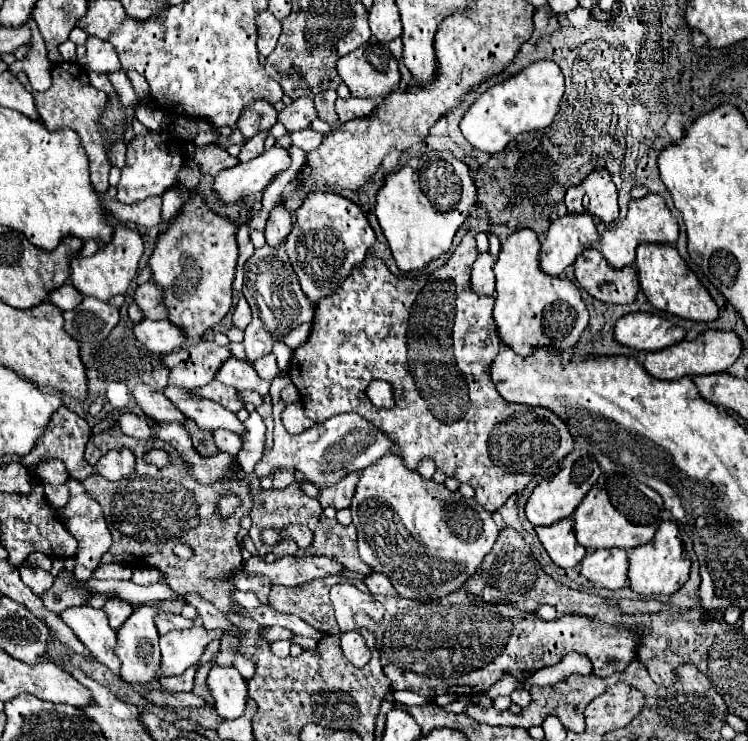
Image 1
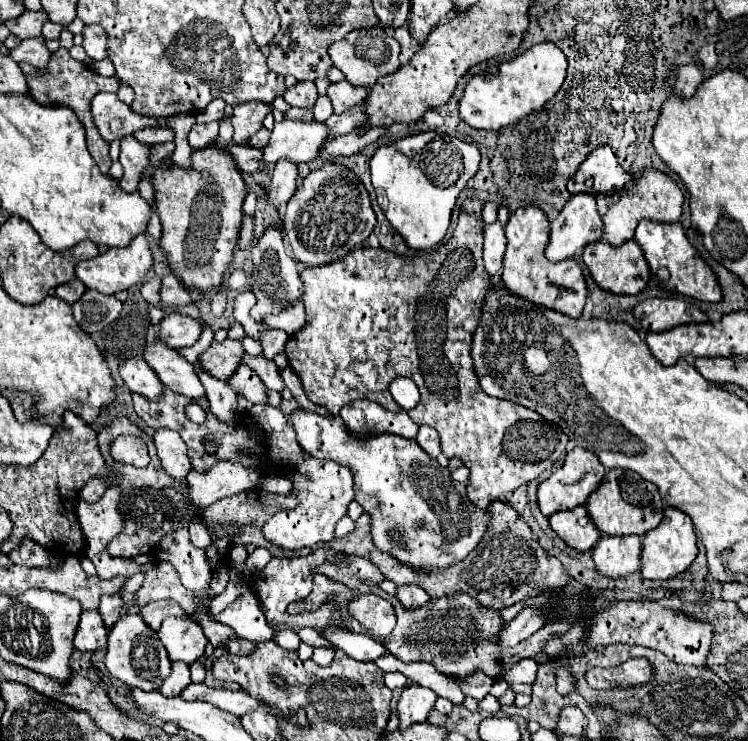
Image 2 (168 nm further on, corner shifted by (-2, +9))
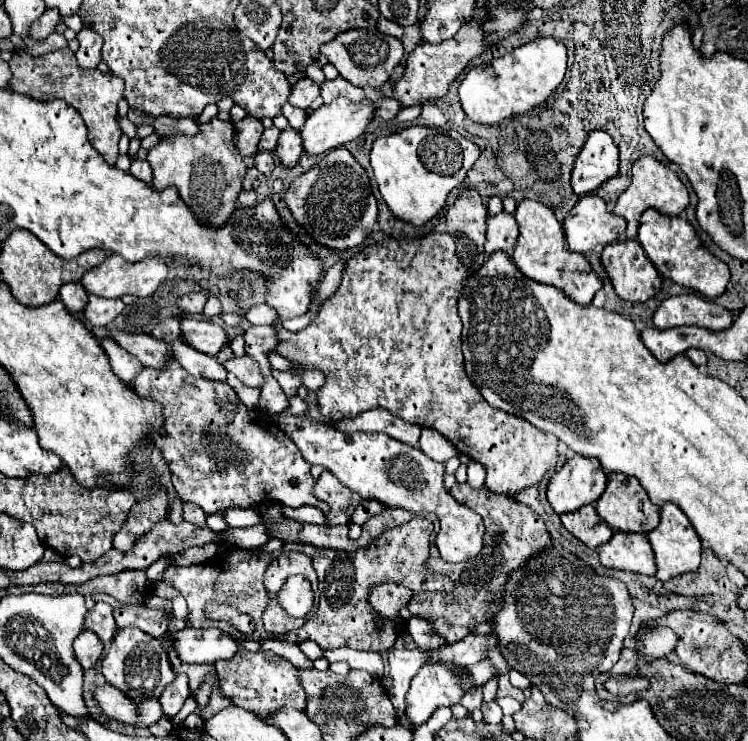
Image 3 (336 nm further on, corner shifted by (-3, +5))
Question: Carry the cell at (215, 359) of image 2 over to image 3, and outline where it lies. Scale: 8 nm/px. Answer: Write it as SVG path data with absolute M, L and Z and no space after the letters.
M248 355L244 357L232 357L230 361L224 363L224 369L232 375L236 375L244 385L248 387L260 387L262 385L262 375L258 371L258 363L250 359Z

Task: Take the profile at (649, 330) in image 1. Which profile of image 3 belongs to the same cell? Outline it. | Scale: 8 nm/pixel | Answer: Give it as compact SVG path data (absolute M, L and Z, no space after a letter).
M678 295L662 301L654 317L656 329L670 329L680 325L696 325L712 331L722 331L730 327L732 315L728 309L706 301L698 295Z

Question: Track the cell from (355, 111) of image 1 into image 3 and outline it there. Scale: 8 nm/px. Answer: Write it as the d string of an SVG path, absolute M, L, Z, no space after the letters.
M338 77L338 79L334 79L334 81L326 81L326 83L320 87L320 91L322 91L324 103L332 103L336 97L346 97L346 99L350 99L352 103L360 103L360 101L364 99L364 91L358 89L358 87L354 87L352 83L348 83L348 81L342 79L342 77Z

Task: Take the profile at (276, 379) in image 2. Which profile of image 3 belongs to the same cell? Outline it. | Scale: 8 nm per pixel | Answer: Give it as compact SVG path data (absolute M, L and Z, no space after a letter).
M272 371L272 377L280 383L282 391L284 391L288 397L296 395L296 389L302 385L302 383L300 383L300 379L298 379L296 375L288 373L288 371Z

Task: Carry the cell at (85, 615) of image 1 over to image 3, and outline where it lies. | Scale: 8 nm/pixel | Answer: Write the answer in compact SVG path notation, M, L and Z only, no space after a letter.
M84 629L76 641L74 641L74 653L76 653L76 659L78 663L88 669L92 667L100 657L102 657L102 651L104 651L104 645L102 641L98 639L98 635L94 635L94 631L90 629Z

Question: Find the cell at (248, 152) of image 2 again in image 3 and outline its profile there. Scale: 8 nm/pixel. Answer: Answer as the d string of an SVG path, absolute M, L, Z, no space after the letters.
M262 151L262 153L256 153L252 157L252 165L262 173L262 175L270 175L272 169L274 169L274 159L272 159L272 153L270 151Z

